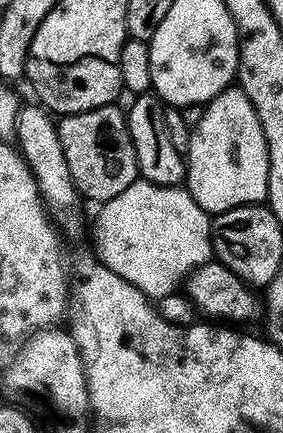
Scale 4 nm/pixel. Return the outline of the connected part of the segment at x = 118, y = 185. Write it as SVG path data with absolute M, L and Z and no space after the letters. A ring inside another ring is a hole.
M122 106L98 107L85 113L65 115L57 126L69 173L84 200L92 199L95 205L105 204L140 178L137 149L133 149L133 137Z

